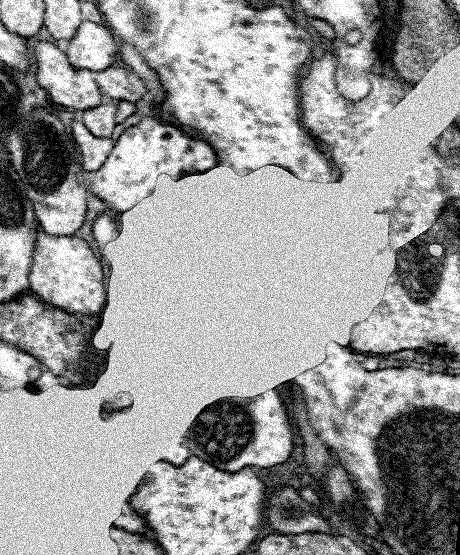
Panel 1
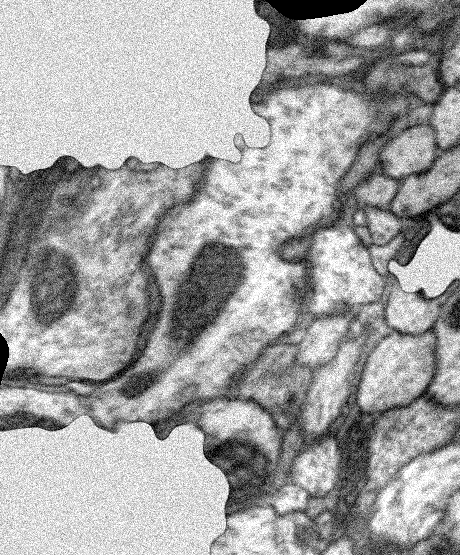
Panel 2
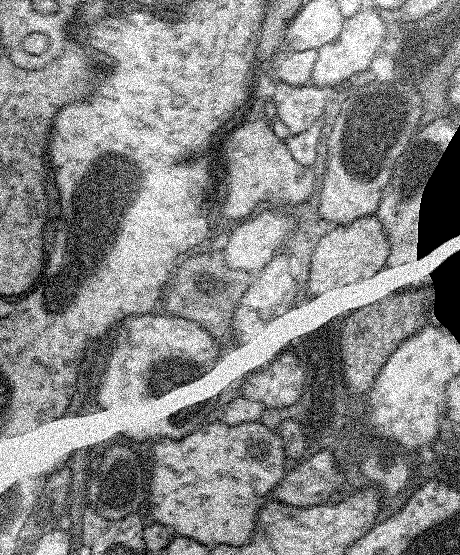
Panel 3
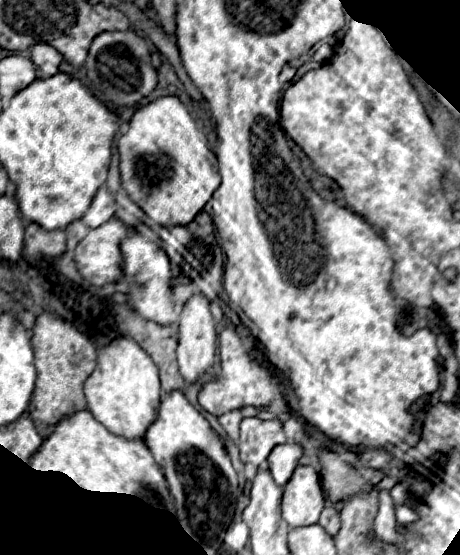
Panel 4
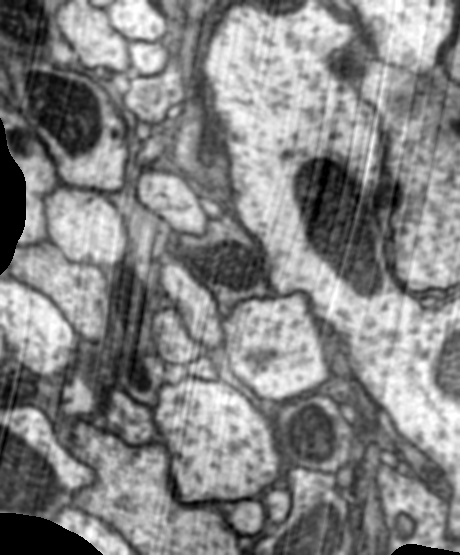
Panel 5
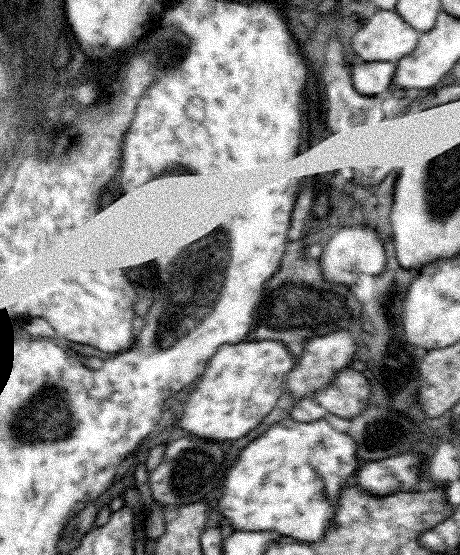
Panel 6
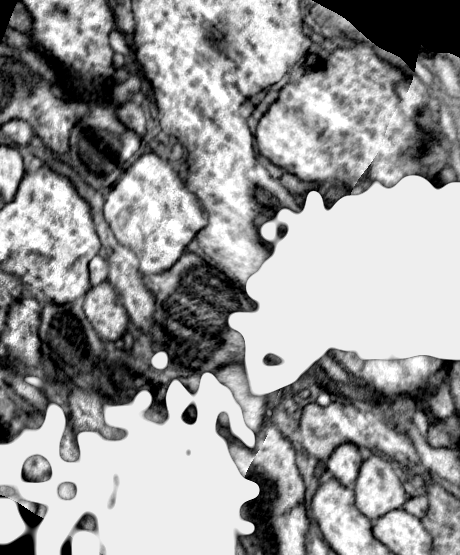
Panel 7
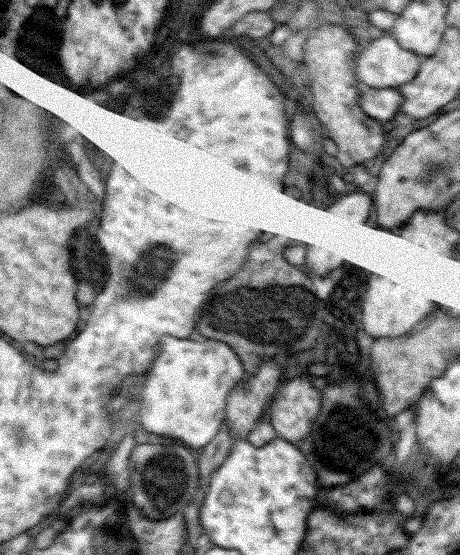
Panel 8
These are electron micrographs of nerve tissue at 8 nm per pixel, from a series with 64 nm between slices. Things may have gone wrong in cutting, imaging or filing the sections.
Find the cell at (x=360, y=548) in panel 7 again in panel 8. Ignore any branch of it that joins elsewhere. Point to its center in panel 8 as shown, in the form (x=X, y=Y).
(x=439, y=80)

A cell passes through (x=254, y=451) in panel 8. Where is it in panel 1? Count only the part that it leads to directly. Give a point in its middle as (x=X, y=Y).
(x=204, y=519)

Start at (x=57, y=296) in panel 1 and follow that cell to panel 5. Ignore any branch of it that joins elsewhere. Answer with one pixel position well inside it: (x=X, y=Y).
(x=87, y=229)

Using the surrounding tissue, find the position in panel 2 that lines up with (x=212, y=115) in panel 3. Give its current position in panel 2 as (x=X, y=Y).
(x=311, y=210)

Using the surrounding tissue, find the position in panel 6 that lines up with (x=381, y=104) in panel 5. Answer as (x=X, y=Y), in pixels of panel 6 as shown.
(x=130, y=96)

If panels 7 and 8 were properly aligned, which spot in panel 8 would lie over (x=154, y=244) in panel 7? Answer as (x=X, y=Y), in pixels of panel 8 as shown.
(x=213, y=372)

